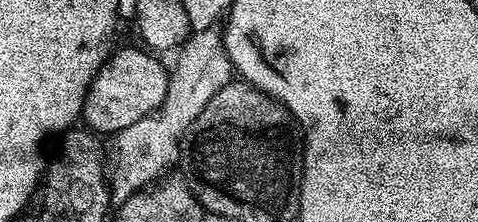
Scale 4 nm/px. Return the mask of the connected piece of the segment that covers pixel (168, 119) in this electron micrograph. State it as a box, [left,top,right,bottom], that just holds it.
[104,27,234,205]

